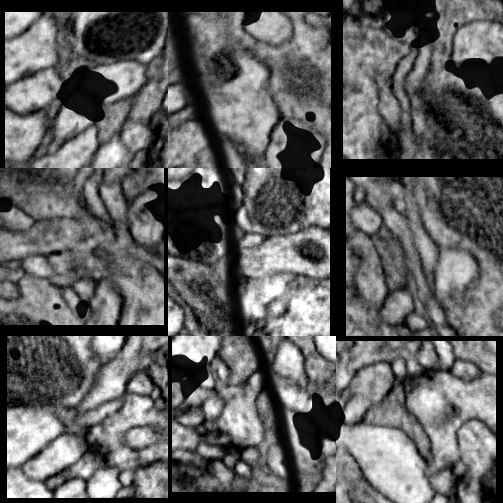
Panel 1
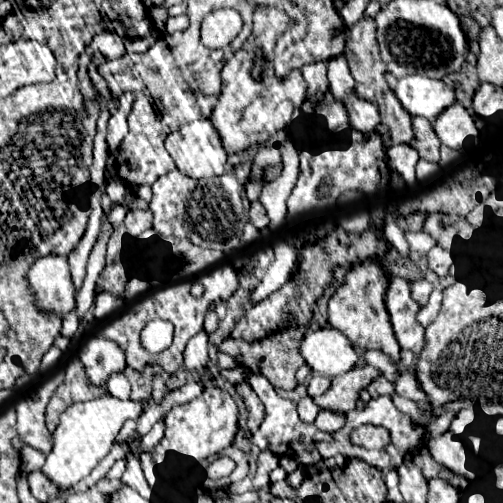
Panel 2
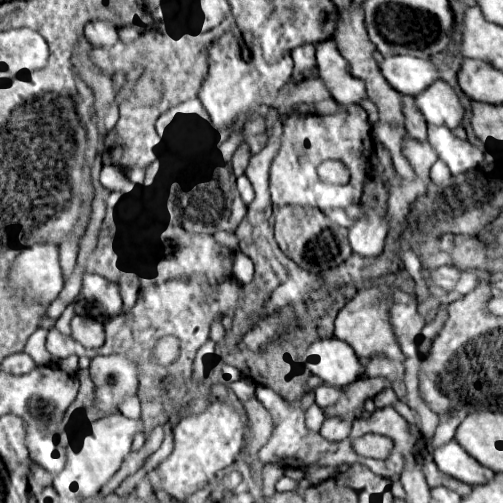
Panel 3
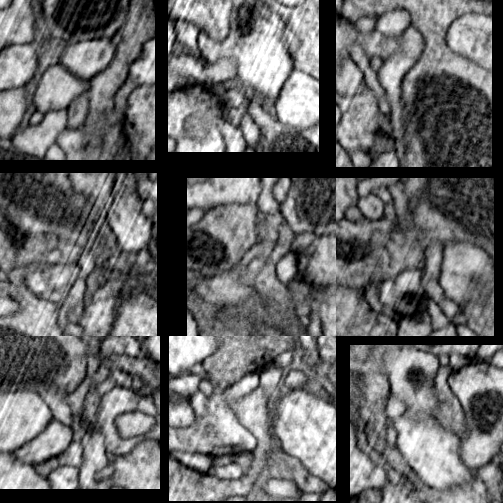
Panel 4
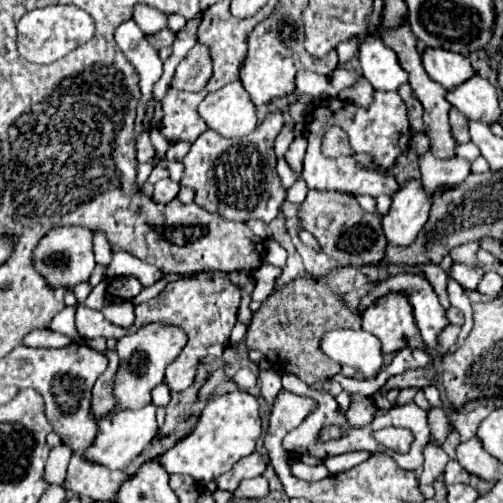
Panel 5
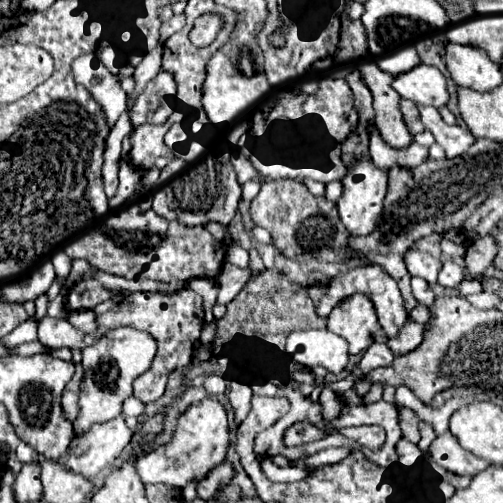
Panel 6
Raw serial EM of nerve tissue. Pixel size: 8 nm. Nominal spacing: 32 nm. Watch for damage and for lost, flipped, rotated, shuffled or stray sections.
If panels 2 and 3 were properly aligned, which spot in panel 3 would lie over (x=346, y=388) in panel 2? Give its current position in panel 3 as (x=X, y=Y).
(x=352, y=398)

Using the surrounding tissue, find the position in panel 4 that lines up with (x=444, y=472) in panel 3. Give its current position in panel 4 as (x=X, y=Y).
(x=62, y=452)

